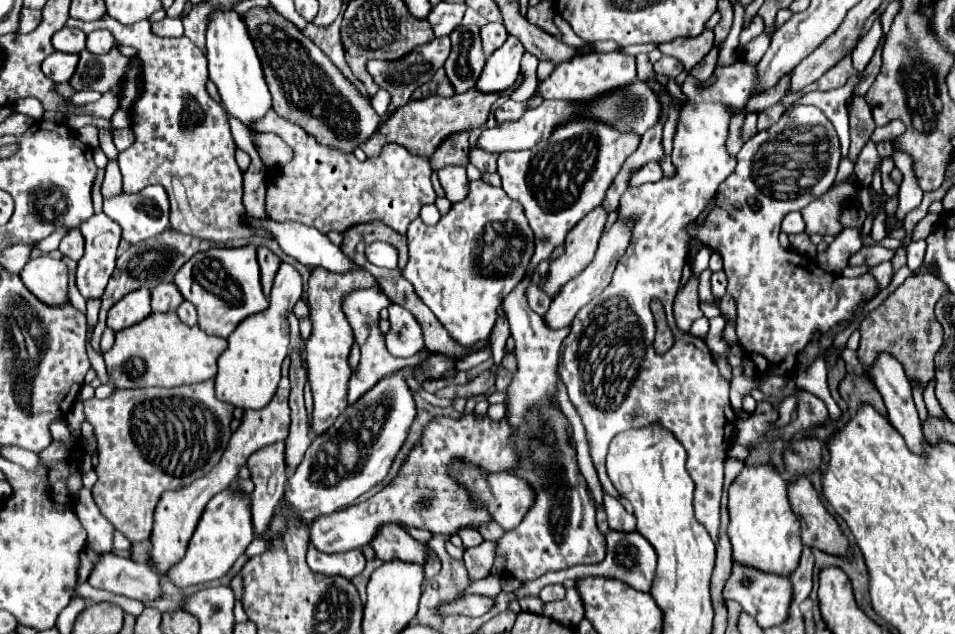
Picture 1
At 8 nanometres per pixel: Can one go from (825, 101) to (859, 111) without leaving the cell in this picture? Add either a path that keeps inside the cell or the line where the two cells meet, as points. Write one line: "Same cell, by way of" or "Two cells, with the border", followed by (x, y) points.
Two cells, with the border (847, 157), (847, 155), (849, 154), (851, 144), (851, 138), (849, 133), (849, 112)

